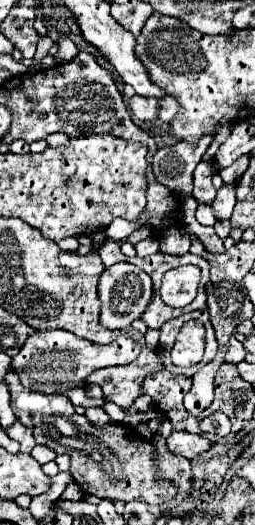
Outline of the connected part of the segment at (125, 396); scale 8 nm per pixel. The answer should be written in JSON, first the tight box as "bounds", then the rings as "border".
{"bounds":[89,347,165,409],"border":[[[143,347],[135,363],[125,365],[125,367],[107,367],[107,369],[95,371],[95,375],[89,375],[89,383],[99,385],[107,401],[113,401],[115,405],[127,409],[141,395],[143,379],[163,369],[165,367],[157,351]]]}

